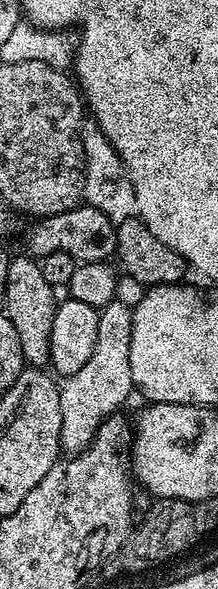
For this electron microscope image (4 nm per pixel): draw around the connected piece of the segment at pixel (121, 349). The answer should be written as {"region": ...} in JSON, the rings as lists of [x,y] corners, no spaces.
{"region":[[[117,299],[99,309],[97,322],[97,346],[89,354],[89,362],[77,370],[77,374],[66,377],[59,388],[61,398],[60,449],[64,453],[83,452],[95,441],[95,432],[103,421],[116,415],[119,408],[130,398],[135,383],[129,370],[129,342],[133,338],[133,308]]]}

